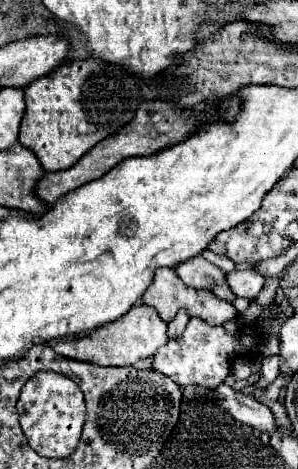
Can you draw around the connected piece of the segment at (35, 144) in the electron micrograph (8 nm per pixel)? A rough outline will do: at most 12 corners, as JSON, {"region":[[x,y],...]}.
{"region":[[75,60],[23,88],[19,144],[47,172],[119,132],[137,80]]}

